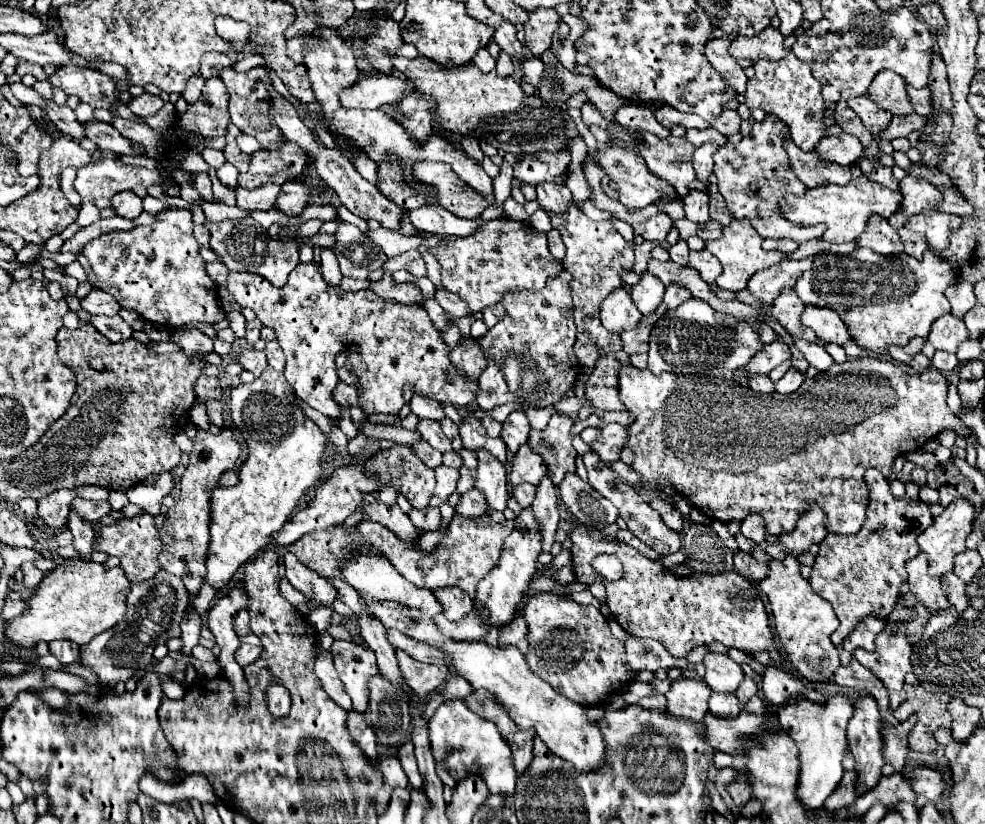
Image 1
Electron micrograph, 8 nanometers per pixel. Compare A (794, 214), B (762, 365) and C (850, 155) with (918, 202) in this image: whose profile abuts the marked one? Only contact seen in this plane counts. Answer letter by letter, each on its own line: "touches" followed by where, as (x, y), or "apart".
A: touches (900, 204)
B: apart
C: apart

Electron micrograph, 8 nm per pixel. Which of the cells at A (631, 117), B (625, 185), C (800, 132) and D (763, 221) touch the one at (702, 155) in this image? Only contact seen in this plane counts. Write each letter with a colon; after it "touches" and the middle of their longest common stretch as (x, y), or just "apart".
A: apart
B: apart
C: apart
D: touches (713, 159)

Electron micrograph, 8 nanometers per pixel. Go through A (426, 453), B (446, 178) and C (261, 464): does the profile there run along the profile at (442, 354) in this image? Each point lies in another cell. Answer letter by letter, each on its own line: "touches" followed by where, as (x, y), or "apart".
A: apart
B: apart
C: touches (289, 384)

